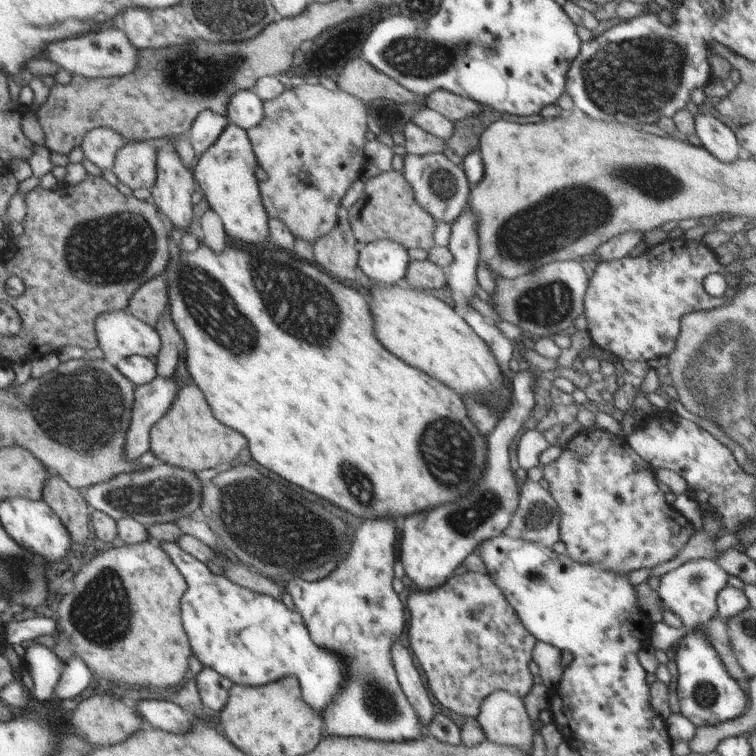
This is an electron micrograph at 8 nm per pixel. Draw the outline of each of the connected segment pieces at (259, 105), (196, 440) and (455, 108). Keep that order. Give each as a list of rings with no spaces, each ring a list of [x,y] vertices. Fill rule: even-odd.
[[[253,89],[236,90],[230,95],[226,116],[230,122],[247,131],[260,124],[264,116],[263,101]]]
[[[194,383],[177,390],[167,413],[151,430],[151,451],[159,462],[187,471],[226,467],[236,461],[246,446],[246,437],[241,432],[222,424],[212,414],[203,392]]]
[[[444,89],[431,92],[424,100],[426,106],[439,112],[452,122],[464,121],[468,116],[476,116],[482,112],[481,104]]]

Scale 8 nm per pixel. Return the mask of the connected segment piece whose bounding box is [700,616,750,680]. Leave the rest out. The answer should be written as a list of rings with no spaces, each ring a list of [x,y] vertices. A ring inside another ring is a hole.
[[[719,616],[713,617],[705,625],[701,625],[700,628],[705,632],[705,635],[709,636],[715,651],[718,651],[727,673],[736,680],[750,680],[749,676],[745,674],[745,670],[741,667],[731,645],[727,626],[719,620]]]

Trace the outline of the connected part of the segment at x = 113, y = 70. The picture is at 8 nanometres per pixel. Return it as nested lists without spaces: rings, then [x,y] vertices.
[[[106,26],[104,29],[96,33],[88,33],[80,35],[79,37],[73,39],[66,39],[65,41],[58,41],[49,45],[50,50],[46,50],[43,53],[48,54],[44,58],[48,58],[52,62],[58,64],[64,70],[67,70],[72,75],[84,75],[85,77],[94,78],[120,78],[130,74],[139,65],[138,51],[127,37],[127,34],[122,30],[122,28],[115,26]]]

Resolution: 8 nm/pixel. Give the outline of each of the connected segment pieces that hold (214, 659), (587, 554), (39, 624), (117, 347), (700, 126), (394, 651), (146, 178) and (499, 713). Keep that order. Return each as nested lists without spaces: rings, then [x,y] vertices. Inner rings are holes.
[[[160,543],[160,546],[185,578],[187,589],[179,602],[182,626],[188,634],[191,652],[201,665],[215,670],[236,685],[248,686],[260,686],[278,680],[290,672],[300,680],[303,701],[323,718],[323,712],[333,703],[337,692],[347,681],[347,665],[341,660],[342,656],[314,644],[308,636],[309,632],[301,614],[297,610],[290,610],[281,600],[245,589],[232,582],[225,574],[213,574],[205,562],[199,561],[189,552],[184,552],[176,543]]]
[[[596,428],[584,430],[562,449],[556,461],[544,467],[542,474],[559,506],[561,541],[565,544],[567,555],[580,564],[600,566],[617,575],[651,569],[676,557],[696,532],[693,524],[668,504],[665,493],[658,487],[651,464],[641,459],[624,437]]]
[[[49,617],[31,619],[17,618],[7,624],[6,642],[12,645],[21,645],[24,641],[31,641],[38,636],[52,635],[57,637],[57,624]]]
[[[130,311],[101,314],[95,322],[97,346],[108,356],[157,356],[161,340],[157,329],[137,319]]]
[[[698,111],[695,115],[695,133],[718,160],[729,163],[743,154],[736,133],[714,117],[712,111]]]
[[[400,642],[394,643],[391,648],[391,659],[406,698],[415,708],[420,722],[423,724],[423,730],[428,731],[429,724],[436,713],[434,704],[430,700],[430,694],[422,682],[422,676],[414,664],[412,651],[401,645]]]
[[[146,141],[126,142],[117,150],[112,172],[132,190],[152,188],[156,178],[157,149]]]
[[[494,691],[483,700],[475,719],[490,742],[520,747],[528,754],[533,750],[533,720],[517,695]]]

